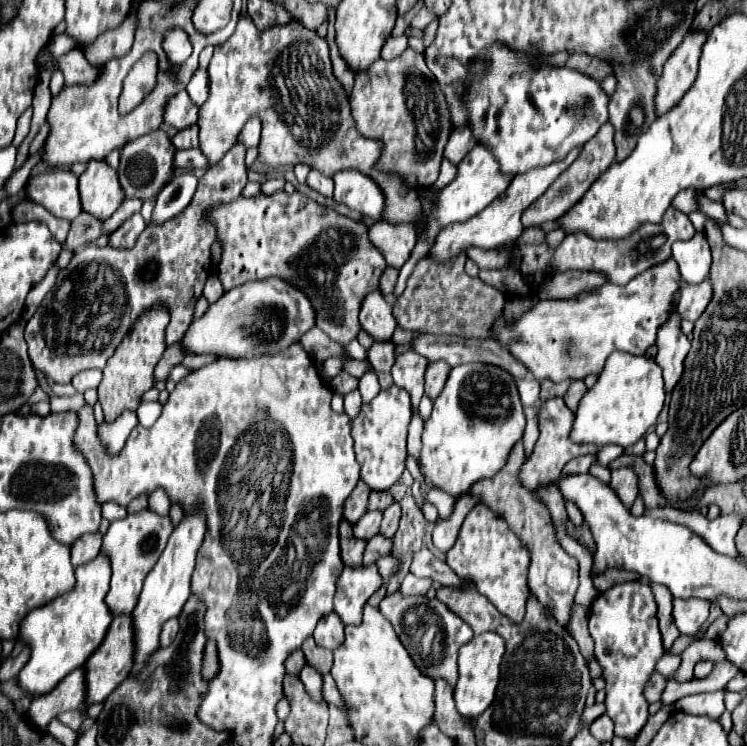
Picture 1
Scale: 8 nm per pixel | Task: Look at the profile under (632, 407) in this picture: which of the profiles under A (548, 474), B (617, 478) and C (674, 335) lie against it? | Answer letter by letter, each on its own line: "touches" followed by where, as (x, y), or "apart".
A: touches (577, 442)
B: apart
C: touches (661, 374)

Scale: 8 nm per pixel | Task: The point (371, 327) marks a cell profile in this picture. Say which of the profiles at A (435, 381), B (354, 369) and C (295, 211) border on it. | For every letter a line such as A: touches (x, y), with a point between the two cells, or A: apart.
A: apart
B: apart
C: touches (360, 307)

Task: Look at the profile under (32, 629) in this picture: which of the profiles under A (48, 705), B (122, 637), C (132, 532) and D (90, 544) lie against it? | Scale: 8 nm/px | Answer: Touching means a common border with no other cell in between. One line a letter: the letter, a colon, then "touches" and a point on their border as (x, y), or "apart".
A: touches (57, 684)
B: touches (100, 643)
C: touches (109, 583)
D: touches (87, 562)

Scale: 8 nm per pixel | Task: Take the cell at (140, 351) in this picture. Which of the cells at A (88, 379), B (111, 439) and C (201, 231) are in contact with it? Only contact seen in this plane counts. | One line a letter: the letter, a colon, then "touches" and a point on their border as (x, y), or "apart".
A: touches (100, 379)
B: touches (120, 415)
C: touches (137, 318)

